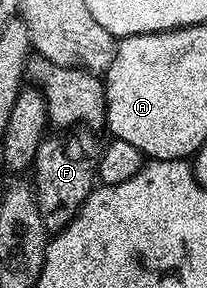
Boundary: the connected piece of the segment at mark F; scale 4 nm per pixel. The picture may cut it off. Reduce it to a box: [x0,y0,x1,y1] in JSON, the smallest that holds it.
[31,126,103,233]

